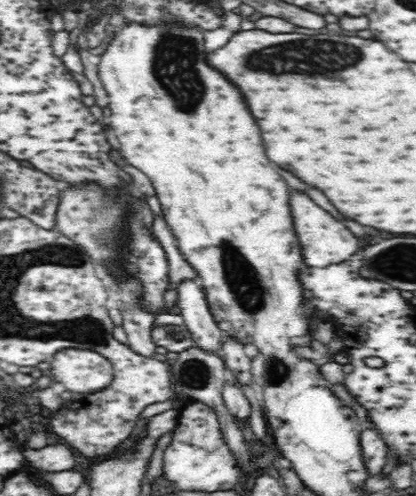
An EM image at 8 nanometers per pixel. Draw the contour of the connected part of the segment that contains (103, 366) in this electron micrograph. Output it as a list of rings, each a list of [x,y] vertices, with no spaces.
[[[60,350],[50,363],[52,376],[73,394],[96,394],[113,382],[112,365],[98,351]]]

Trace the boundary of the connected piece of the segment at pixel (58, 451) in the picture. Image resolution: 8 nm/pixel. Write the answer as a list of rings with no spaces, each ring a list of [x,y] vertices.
[[[48,445],[44,450],[30,450],[24,446],[24,456],[40,472],[56,472],[58,468],[73,468],[75,463],[72,452],[64,445]]]

